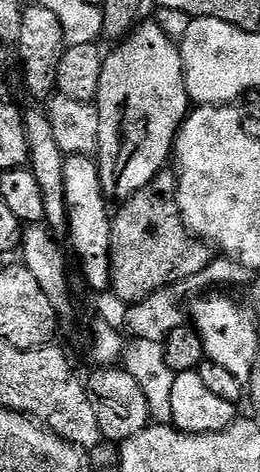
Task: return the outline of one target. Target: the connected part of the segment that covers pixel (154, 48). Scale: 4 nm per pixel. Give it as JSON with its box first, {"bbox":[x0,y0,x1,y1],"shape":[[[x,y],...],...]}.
{"bbox":[96,25,192,204],"shape":[[[139,25],[129,36],[121,39],[114,51],[107,53],[102,59],[100,72],[100,88],[96,105],[100,116],[100,140],[96,161],[102,191],[107,199],[121,204],[131,198],[140,188],[148,185],[156,175],[167,169],[174,149],[174,140],[178,129],[186,121],[186,115],[192,109],[192,103],[186,91],[184,68],[182,67],[182,52],[179,43],[168,37],[161,26]]]}

